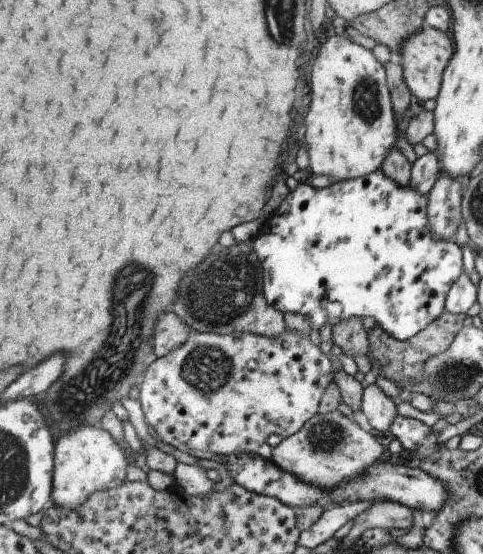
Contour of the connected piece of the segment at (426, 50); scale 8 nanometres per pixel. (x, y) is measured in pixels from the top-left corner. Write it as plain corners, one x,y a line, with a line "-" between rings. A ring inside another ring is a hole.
427,25
421,31
415,31
413,35
409,35
401,43
401,51
395,61
401,65
403,81
409,89
415,105
421,105
421,103
437,97
439,87
441,87
441,77
443,77
443,71
445,71
451,55
453,55
453,39
437,29
427,27

